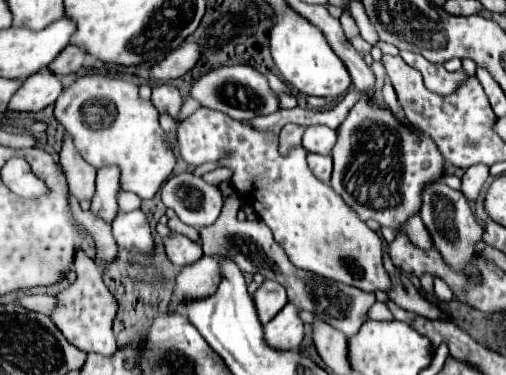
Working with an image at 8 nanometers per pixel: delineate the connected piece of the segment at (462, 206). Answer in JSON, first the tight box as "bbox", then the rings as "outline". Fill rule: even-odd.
{"bbox":[421,182,483,270],"outline":[[[437,182],[433,186],[427,186],[425,192],[423,192],[421,220],[425,222],[427,230],[431,232],[433,244],[441,252],[443,260],[451,268],[461,270],[469,262],[469,258],[475,254],[475,250],[473,250],[475,242],[481,240],[481,236],[483,236],[483,226],[475,220],[471,208],[467,204],[467,198],[461,192],[445,186],[443,182]]]}

